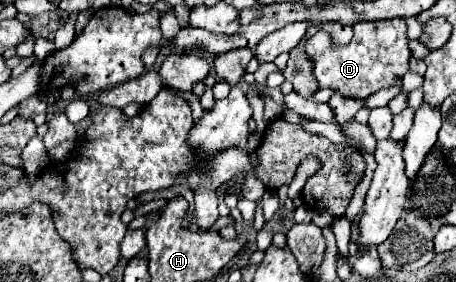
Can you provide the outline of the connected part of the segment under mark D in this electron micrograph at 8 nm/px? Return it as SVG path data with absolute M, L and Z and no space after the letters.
M380 19L380 21L362 21L354 23L354 37L348 45L337 47L331 43L331 37L325 31L318 31L306 41L306 53L314 59L314 77L318 89L330 87L338 89L344 97L366 99L368 95L380 91L382 87L400 85L404 73L408 71L408 35L404 19Z

